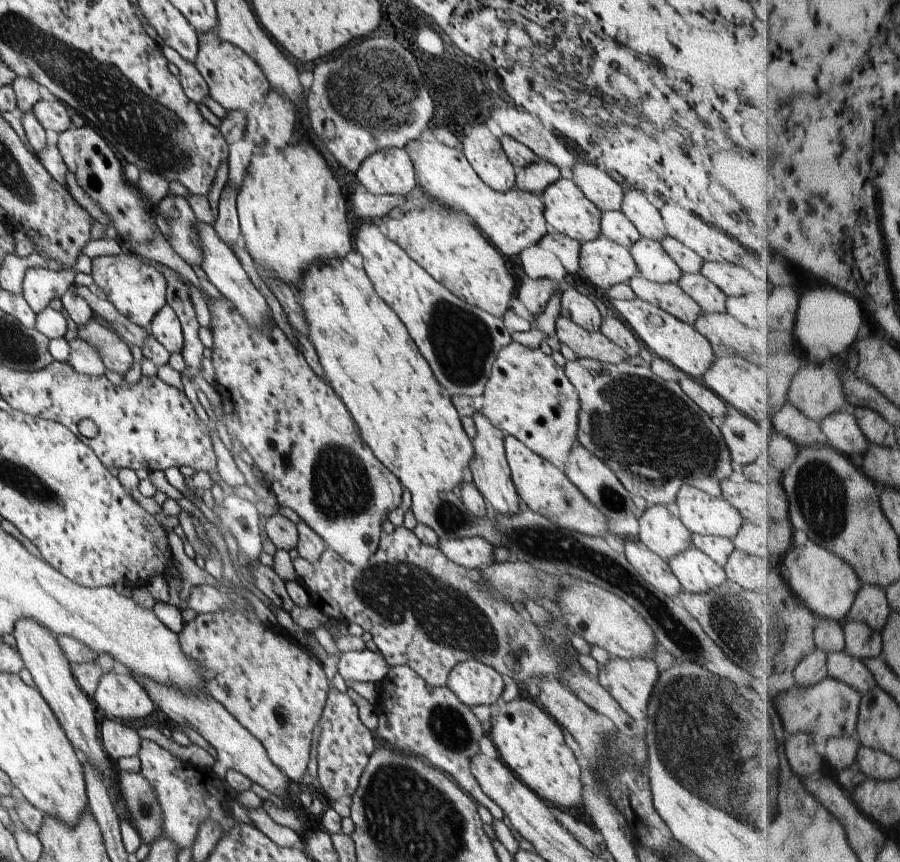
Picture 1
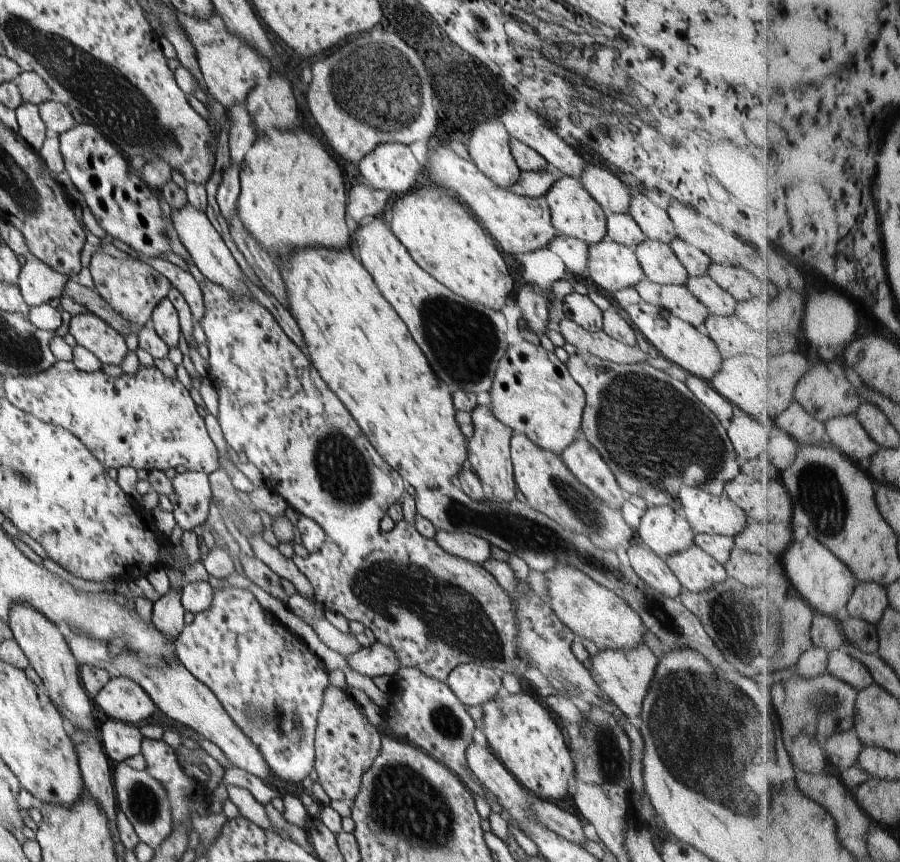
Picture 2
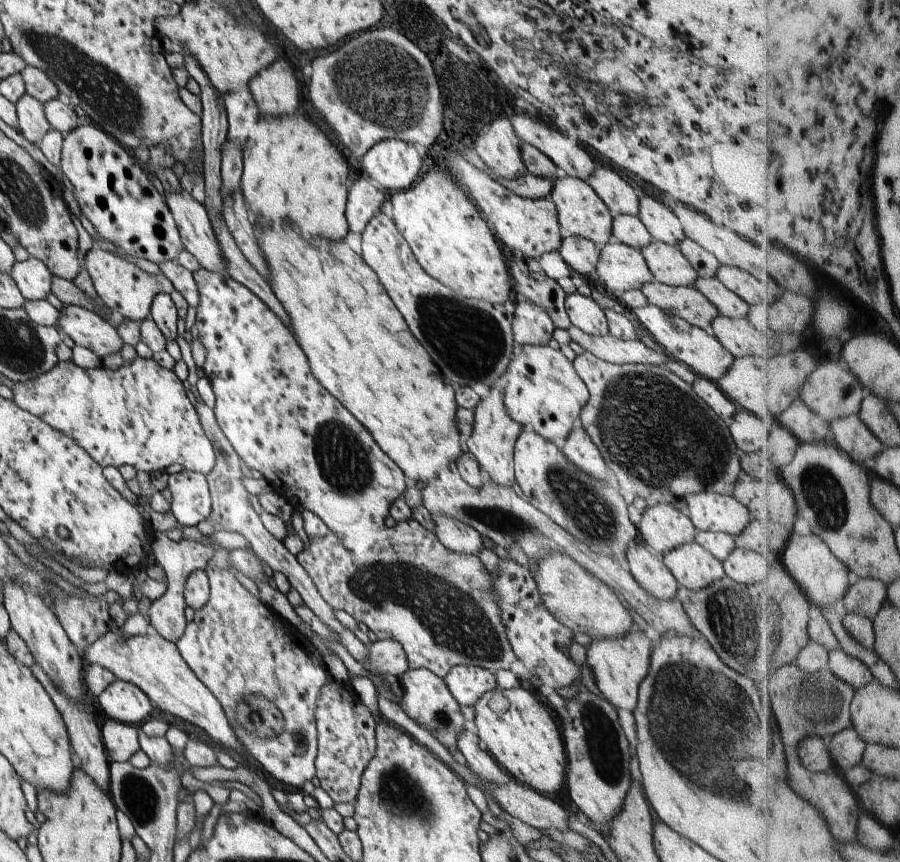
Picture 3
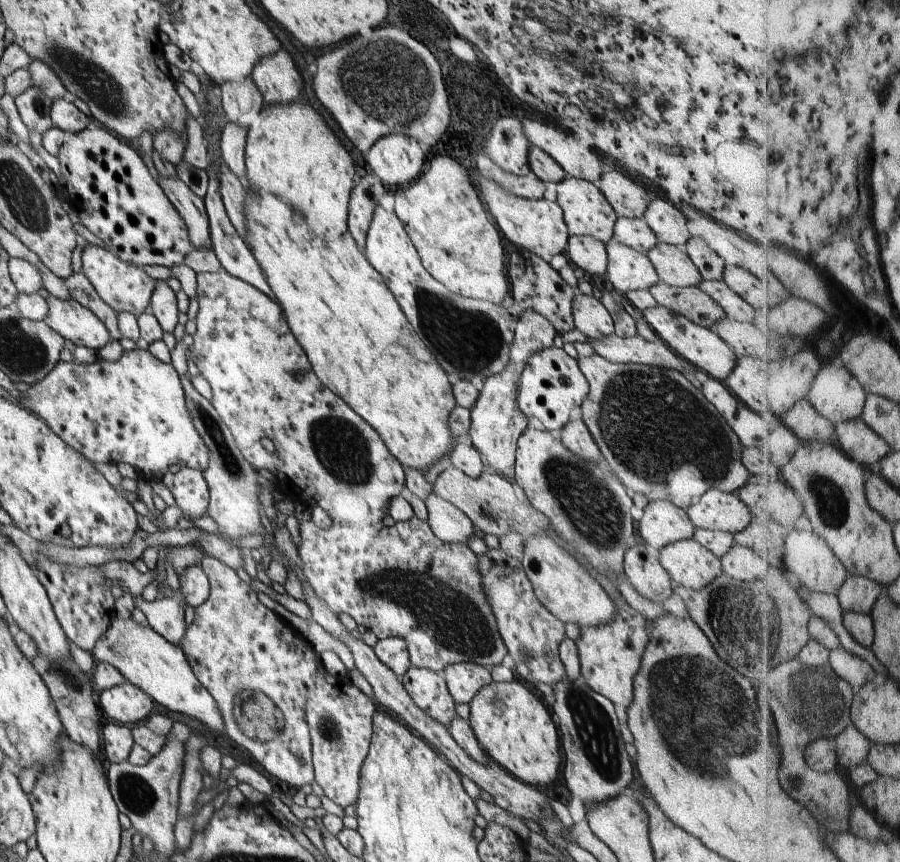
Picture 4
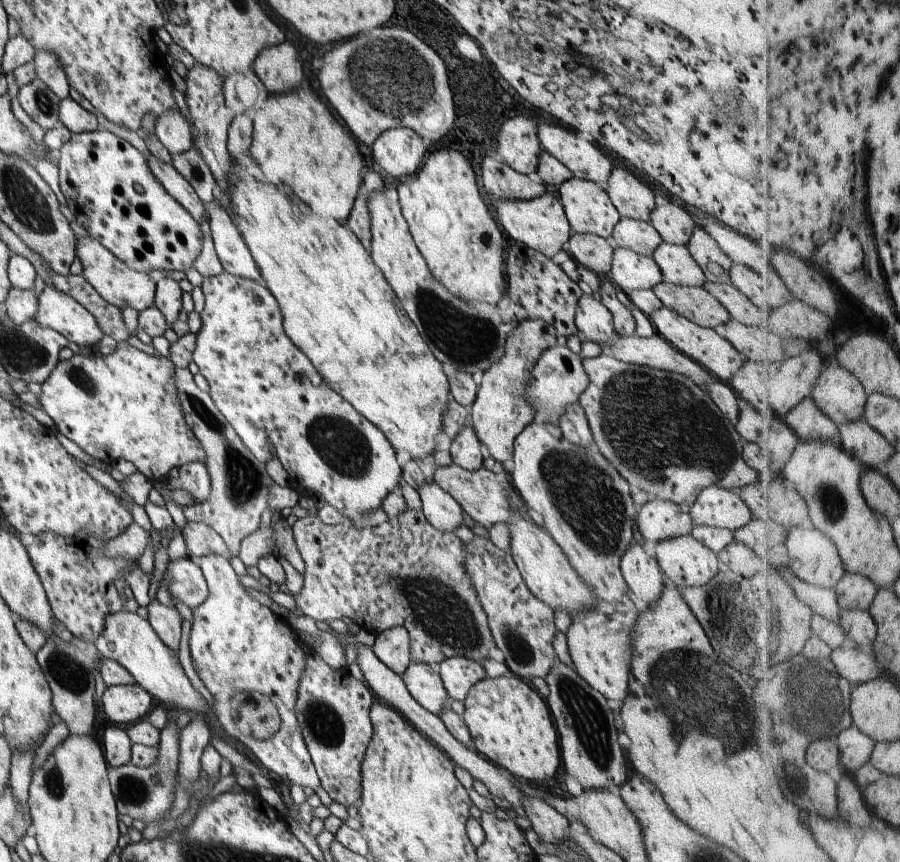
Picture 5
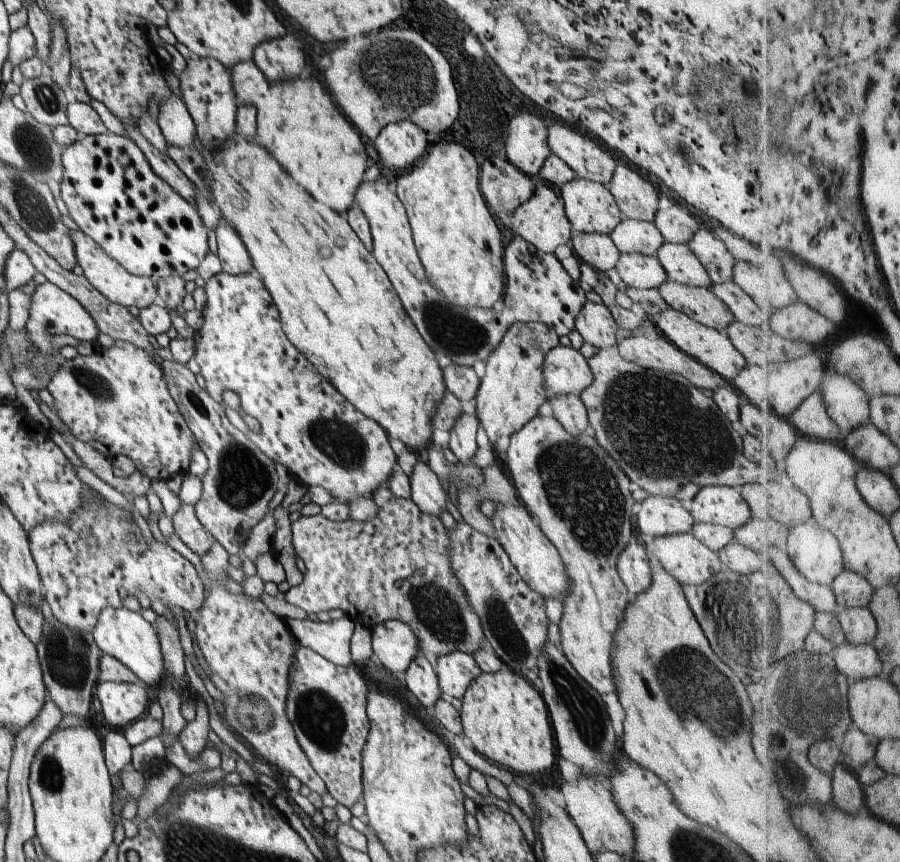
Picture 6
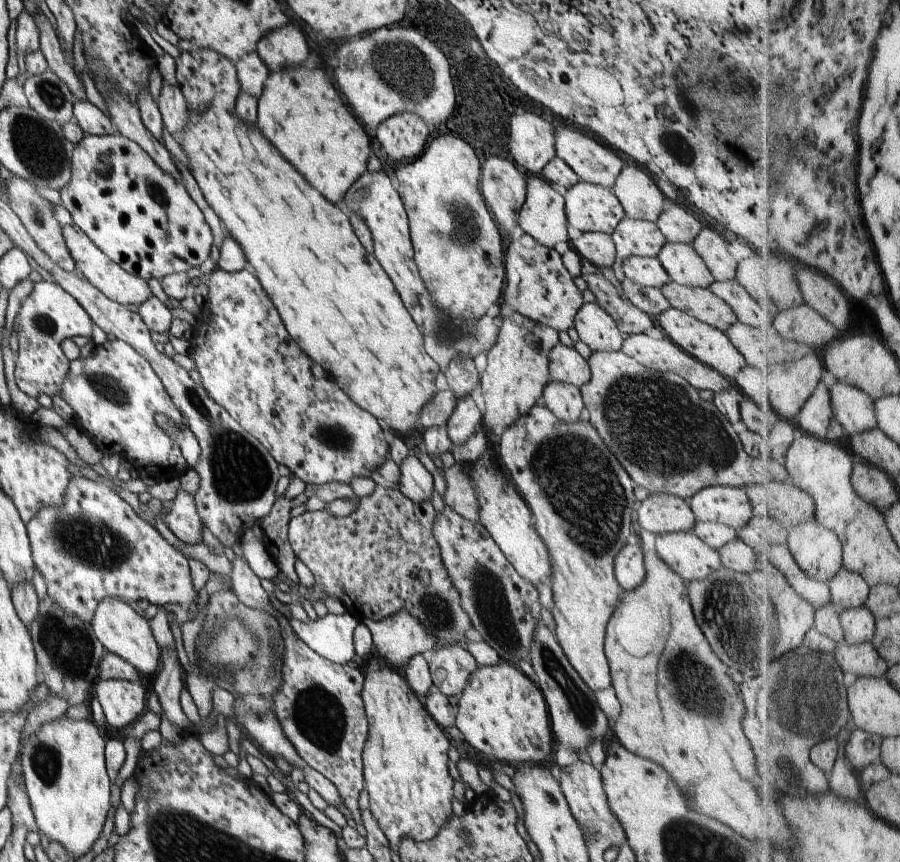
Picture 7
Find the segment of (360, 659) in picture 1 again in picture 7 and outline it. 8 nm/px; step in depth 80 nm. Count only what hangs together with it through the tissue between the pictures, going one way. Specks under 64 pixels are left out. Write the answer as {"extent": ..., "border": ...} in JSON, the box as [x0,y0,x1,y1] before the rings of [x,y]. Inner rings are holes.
{"extent":[362,610,435,671],"border":[[[406,610],[381,621],[366,618],[362,623],[372,632],[374,656],[399,671],[410,662],[410,658],[435,646],[434,634],[430,634],[418,618],[406,614]]]}

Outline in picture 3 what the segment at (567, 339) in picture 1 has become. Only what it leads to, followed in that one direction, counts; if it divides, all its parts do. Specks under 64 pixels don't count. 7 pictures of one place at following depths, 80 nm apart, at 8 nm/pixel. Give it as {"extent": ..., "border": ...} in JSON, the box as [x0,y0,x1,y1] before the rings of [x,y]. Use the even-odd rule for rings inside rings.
{"extent":[567,324,670,366],"border":[[[571,324],[567,329],[572,340],[578,342],[584,350],[591,352],[600,360],[623,365],[626,363],[639,365],[664,366],[670,356],[660,346],[649,347],[638,337],[631,341],[616,338],[614,335],[592,335],[582,332]]]}

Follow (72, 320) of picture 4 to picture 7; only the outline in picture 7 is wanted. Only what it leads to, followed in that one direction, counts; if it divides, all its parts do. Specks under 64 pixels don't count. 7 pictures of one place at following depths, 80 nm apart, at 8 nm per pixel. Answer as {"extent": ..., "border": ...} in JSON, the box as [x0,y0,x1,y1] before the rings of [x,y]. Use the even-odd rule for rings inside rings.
{"extent":[13,282,94,397],"border":[[[54,282],[34,283],[32,292],[21,302],[20,311],[14,322],[13,345],[17,353],[16,385],[29,397],[40,394],[52,397],[62,393],[62,380],[66,378],[70,361],[64,357],[60,344],[74,336],[92,336],[94,322],[84,308]]]}

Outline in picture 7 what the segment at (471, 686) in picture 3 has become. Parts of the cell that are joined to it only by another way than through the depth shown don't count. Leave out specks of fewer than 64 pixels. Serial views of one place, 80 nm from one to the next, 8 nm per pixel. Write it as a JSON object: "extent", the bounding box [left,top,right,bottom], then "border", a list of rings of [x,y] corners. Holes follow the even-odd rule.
{"extent":[429,646,479,696],"border":[[[440,646],[429,663],[434,685],[442,694],[460,696],[479,666],[474,656],[461,646]]]}

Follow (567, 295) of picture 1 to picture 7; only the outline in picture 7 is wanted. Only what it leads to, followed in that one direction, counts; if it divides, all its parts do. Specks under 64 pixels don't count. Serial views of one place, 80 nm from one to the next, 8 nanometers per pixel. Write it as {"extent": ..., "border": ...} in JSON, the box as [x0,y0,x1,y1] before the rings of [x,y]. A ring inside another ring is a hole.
{"extent":[573,303,622,351],"border":[[[597,303],[583,304],[576,312],[573,328],[578,331],[580,341],[592,351],[621,351],[622,336],[612,316]]]}

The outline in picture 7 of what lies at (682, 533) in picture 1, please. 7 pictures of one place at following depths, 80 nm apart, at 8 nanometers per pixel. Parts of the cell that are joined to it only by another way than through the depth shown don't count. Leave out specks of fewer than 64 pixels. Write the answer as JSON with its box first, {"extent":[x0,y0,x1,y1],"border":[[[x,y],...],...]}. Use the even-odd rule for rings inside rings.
{"extent":[638,494,694,535],"border":[[[652,494],[642,500],[638,510],[640,527],[655,535],[693,531],[694,512],[687,500],[672,494]]]}

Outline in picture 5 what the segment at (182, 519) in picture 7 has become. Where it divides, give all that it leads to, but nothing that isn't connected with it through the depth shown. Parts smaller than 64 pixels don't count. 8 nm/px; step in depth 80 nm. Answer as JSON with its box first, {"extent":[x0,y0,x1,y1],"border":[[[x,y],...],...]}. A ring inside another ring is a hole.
{"extent":[181,520,232,560],"border":[[[187,520],[181,528],[181,533],[187,546],[187,552],[193,559],[210,553],[220,553],[231,560],[232,556],[222,537],[208,525]]]}

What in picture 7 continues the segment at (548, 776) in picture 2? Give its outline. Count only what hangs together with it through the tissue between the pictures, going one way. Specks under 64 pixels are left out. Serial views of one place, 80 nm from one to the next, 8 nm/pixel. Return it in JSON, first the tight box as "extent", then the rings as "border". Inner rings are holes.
{"extent":[455,661,553,767],"border":[[[500,661],[496,666],[479,667],[468,680],[456,710],[455,726],[462,733],[464,742],[472,746],[476,752],[514,767],[521,767],[523,764],[544,766],[548,760],[553,745],[548,706],[536,683],[530,681],[518,667],[504,661]]]}

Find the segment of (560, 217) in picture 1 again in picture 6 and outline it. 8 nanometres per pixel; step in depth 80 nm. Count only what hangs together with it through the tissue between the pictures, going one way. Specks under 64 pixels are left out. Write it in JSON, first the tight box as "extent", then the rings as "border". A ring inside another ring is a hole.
{"extent":[557,178,624,235],"border":[[[576,178],[557,189],[571,228],[609,235],[624,218],[608,186]]]}

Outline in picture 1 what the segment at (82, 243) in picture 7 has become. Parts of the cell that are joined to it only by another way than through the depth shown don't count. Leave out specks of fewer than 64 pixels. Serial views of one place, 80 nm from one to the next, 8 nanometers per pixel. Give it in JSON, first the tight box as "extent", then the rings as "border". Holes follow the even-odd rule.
{"extent":[91,249,167,329],"border":[[[127,249],[119,255],[91,258],[91,262],[93,286],[108,302],[114,304],[122,316],[127,316],[134,324],[148,329],[154,315],[167,303],[165,276]]]}

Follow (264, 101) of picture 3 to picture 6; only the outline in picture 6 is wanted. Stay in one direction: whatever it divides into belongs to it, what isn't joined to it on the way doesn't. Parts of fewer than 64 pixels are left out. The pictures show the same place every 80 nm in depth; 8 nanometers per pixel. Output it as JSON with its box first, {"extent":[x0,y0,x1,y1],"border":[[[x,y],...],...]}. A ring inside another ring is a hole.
{"extent":[253,34,304,83],"border":[[[294,34],[261,42],[254,49],[253,59],[270,83],[298,77],[304,68],[302,42]]]}

